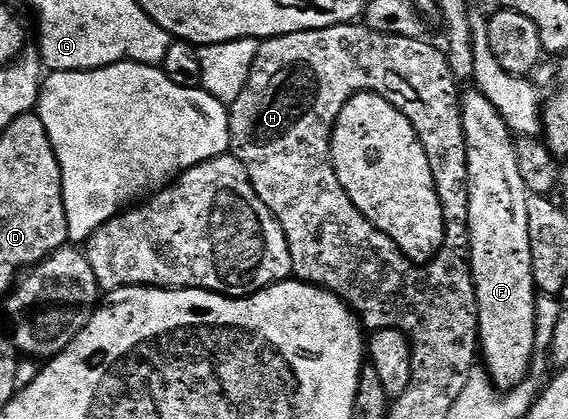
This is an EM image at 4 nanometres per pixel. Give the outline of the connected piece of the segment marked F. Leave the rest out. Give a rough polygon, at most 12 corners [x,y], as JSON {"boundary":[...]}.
{"boundary":[[461,95],[479,355],[494,387],[533,363],[539,292],[515,136]]}

